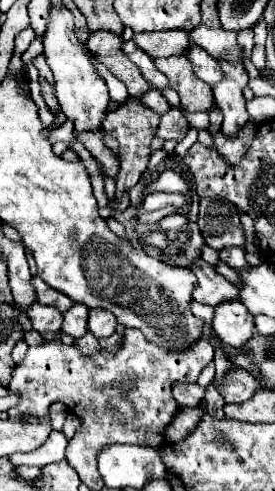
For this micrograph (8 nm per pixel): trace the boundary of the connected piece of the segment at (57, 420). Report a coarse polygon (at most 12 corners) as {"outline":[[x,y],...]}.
{"outline":[[53,403],[49,417],[53,429],[63,429],[69,415],[63,403]]}

